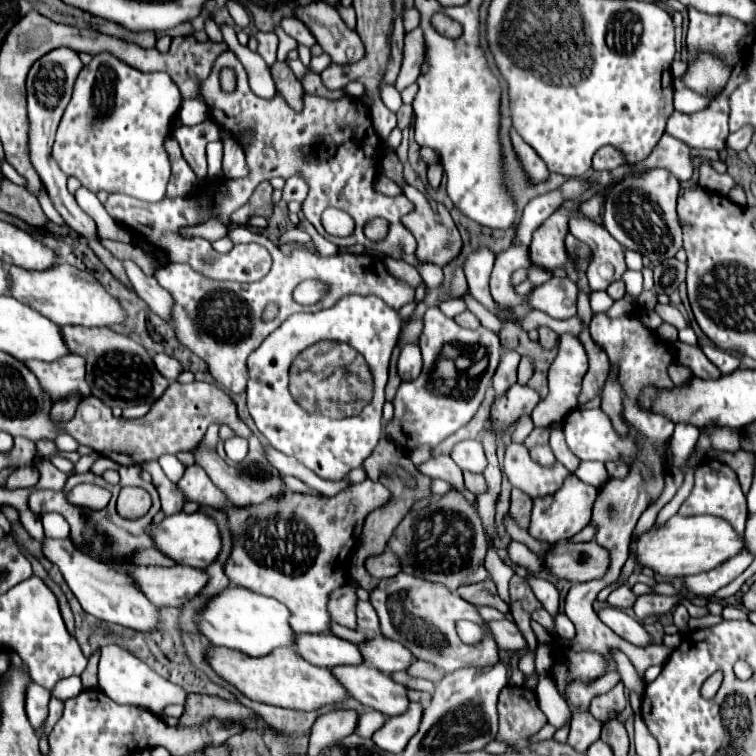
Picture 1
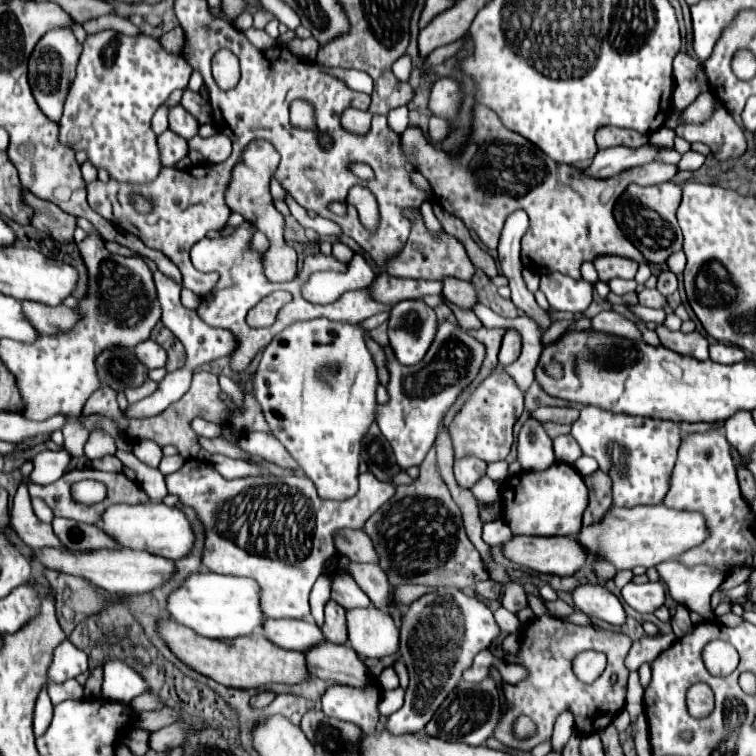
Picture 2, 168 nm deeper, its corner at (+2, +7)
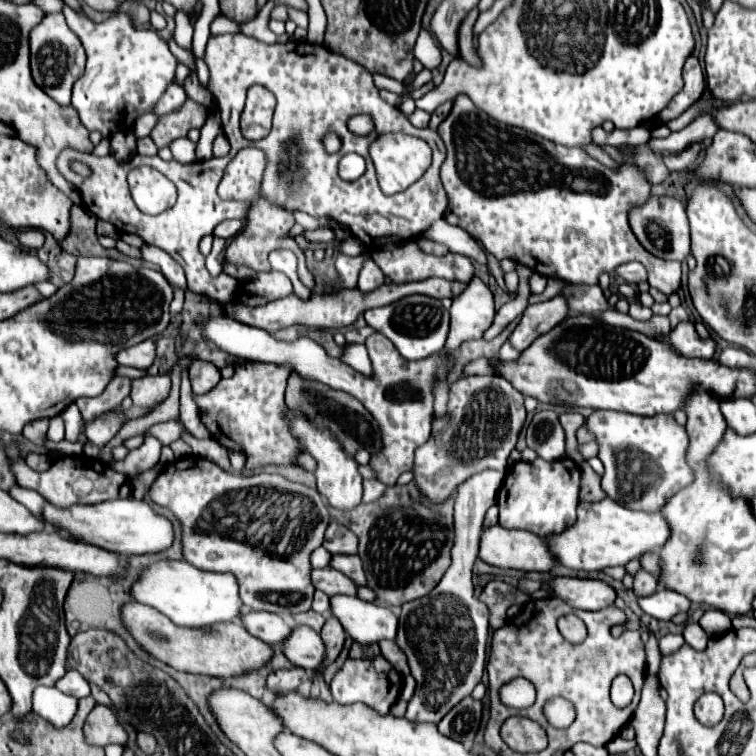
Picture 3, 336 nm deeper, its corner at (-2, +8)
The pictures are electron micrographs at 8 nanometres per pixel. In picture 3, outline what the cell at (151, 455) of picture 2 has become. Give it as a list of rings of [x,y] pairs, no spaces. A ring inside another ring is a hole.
[[[146,436],[144,444],[136,450],[130,450],[130,454],[126,456],[126,460],[120,460],[120,462],[114,462],[114,470],[126,474],[126,476],[134,476],[136,472],[144,472],[148,468],[152,468],[154,464],[158,464],[160,460],[160,450],[162,450],[162,444],[158,438],[154,436]]]

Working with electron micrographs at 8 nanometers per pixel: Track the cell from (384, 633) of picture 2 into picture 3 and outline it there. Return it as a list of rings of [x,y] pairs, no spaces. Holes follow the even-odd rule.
[[[332,596],[332,614],[342,622],[346,634],[362,644],[378,644],[380,640],[394,640],[398,618],[390,608],[374,602],[360,600],[356,596]]]

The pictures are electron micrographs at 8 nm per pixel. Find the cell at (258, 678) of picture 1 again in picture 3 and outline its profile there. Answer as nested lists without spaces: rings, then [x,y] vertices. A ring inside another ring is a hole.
[[[130,602],[122,608],[122,622],[144,650],[180,672],[230,678],[260,670],[274,658],[274,650],[260,638],[254,638],[240,622],[216,624],[206,630],[192,630],[176,626],[162,612],[138,602]]]

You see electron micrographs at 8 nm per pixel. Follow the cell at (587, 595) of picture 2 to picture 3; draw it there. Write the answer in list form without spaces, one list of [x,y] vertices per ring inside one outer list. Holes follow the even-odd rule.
[[[556,578],[550,582],[556,596],[568,602],[572,608],[598,612],[606,606],[614,606],[618,594],[616,590],[600,580],[580,580],[580,578]]]

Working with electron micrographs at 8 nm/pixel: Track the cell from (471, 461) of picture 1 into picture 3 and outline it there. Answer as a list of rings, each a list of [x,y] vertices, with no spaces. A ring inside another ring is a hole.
[[[482,470],[474,476],[470,476],[466,482],[462,482],[456,488],[454,494],[454,532],[456,532],[456,542],[452,548],[452,566],[446,570],[438,586],[422,598],[416,598],[412,602],[406,602],[400,612],[400,626],[398,626],[398,636],[396,644],[400,650],[408,656],[408,664],[412,670],[412,676],[416,680],[416,690],[412,700],[408,702],[406,718],[410,722],[432,722],[438,724],[442,716],[456,706],[464,696],[468,696],[474,686],[480,682],[482,672],[484,672],[484,662],[486,662],[486,642],[488,642],[488,608],[484,602],[480,602],[474,596],[474,584],[472,584],[472,564],[478,556],[478,538],[482,536],[482,520],[486,510],[496,502],[498,488],[502,486],[504,472],[496,470]]]

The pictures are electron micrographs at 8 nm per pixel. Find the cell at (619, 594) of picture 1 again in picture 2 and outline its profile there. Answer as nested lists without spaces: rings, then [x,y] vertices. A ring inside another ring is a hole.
[[[628,583],[622,589],[622,597],[638,613],[654,613],[664,605],[666,591],[662,583],[644,583],[644,585]]]

